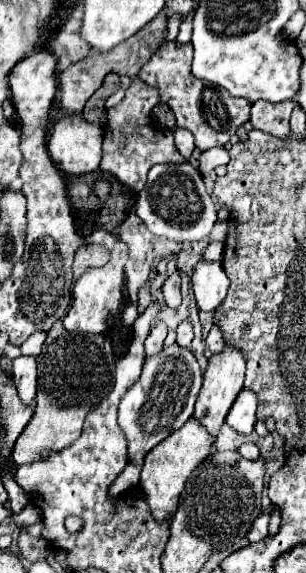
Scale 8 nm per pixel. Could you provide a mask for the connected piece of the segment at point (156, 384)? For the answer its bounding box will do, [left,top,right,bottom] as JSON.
[118,344,202,468]

